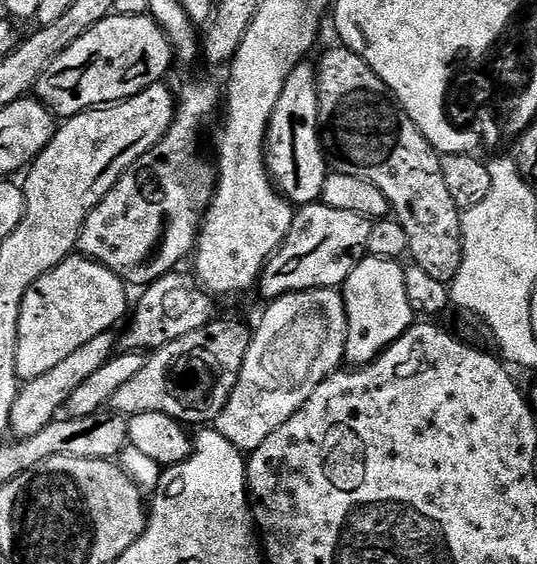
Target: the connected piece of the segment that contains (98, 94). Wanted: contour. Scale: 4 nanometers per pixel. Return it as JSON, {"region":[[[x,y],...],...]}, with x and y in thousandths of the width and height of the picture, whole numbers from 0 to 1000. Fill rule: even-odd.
{"region":[[[197,28],[181,46],[173,46],[136,82],[128,82],[73,133],[73,142],[61,158],[63,168],[84,190],[95,193],[104,207],[123,209],[142,206],[166,191],[220,184],[225,177],[238,177],[253,170],[263,160],[298,147],[304,133],[318,121],[322,94],[311,62],[296,51],[291,35],[272,28]]]}

